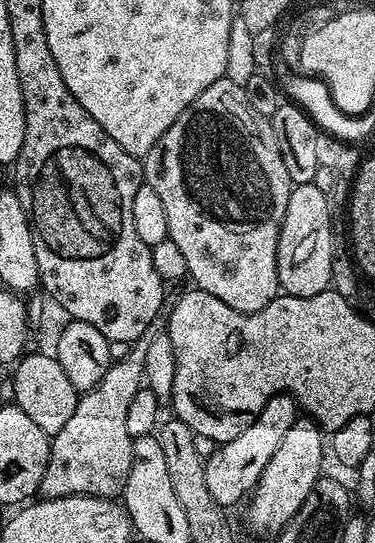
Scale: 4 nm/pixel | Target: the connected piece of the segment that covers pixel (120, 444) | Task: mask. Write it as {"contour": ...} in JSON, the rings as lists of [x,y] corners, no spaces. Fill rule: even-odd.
{"contour":[[[168,304],[159,307],[159,311],[154,319],[151,319],[151,323],[143,331],[143,335],[130,344],[128,348],[130,350],[118,362],[116,360],[110,364],[103,379],[96,384],[95,388],[86,390],[78,398],[74,414],[67,419],[62,430],[52,436],[47,471],[40,481],[38,489],[44,500],[80,496],[115,499],[124,492],[133,458],[133,438],[127,430],[127,407],[131,407],[131,400],[143,387],[148,345],[157,336],[166,332],[169,311],[170,306]]]}

